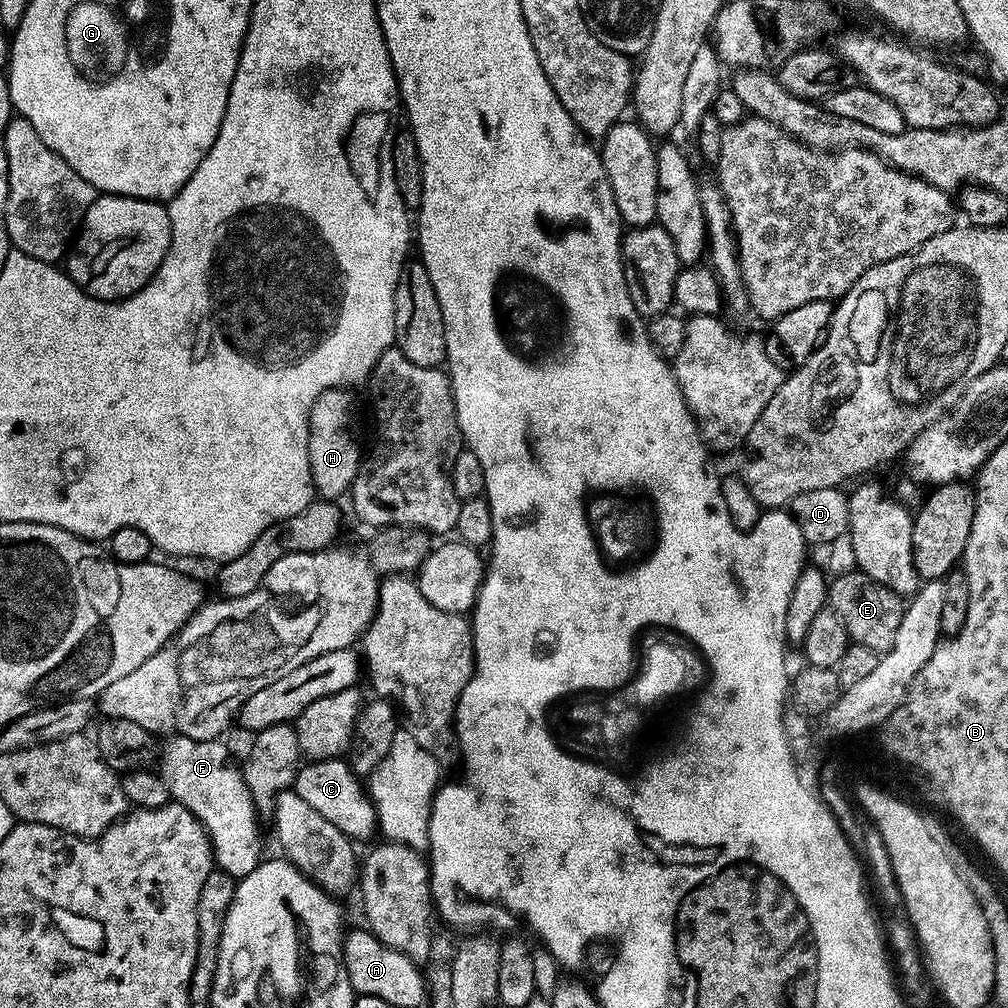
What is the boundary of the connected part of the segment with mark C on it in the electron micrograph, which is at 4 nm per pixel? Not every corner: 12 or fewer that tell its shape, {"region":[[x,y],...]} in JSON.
{"region":[[305,763],[294,790],[359,842],[377,831],[376,807],[353,765]]}

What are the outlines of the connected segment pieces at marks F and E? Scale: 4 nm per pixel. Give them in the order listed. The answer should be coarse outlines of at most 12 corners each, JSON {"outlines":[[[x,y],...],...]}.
{"outlines":[[[173,735],[172,799],[206,830],[215,867],[262,862],[258,813],[223,739]],[[853,570],[829,583],[828,607],[851,643],[883,654],[906,604]]]}

